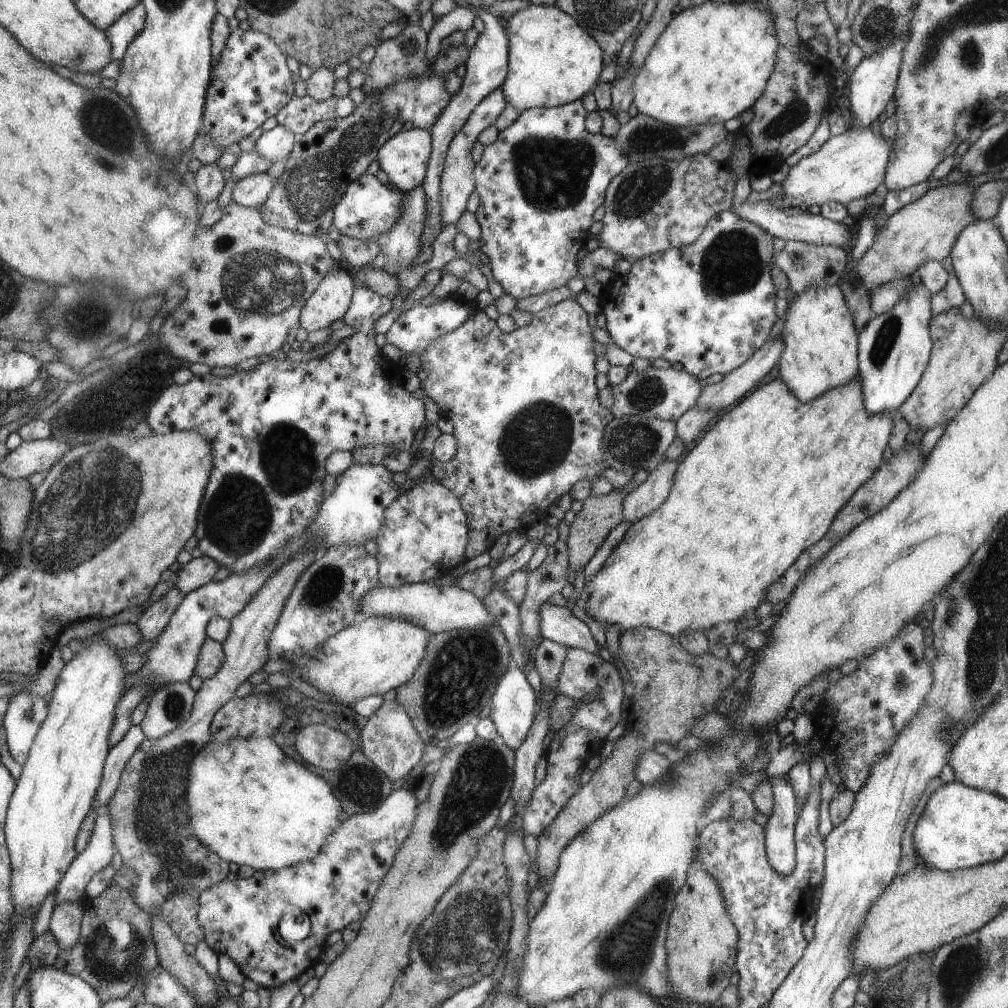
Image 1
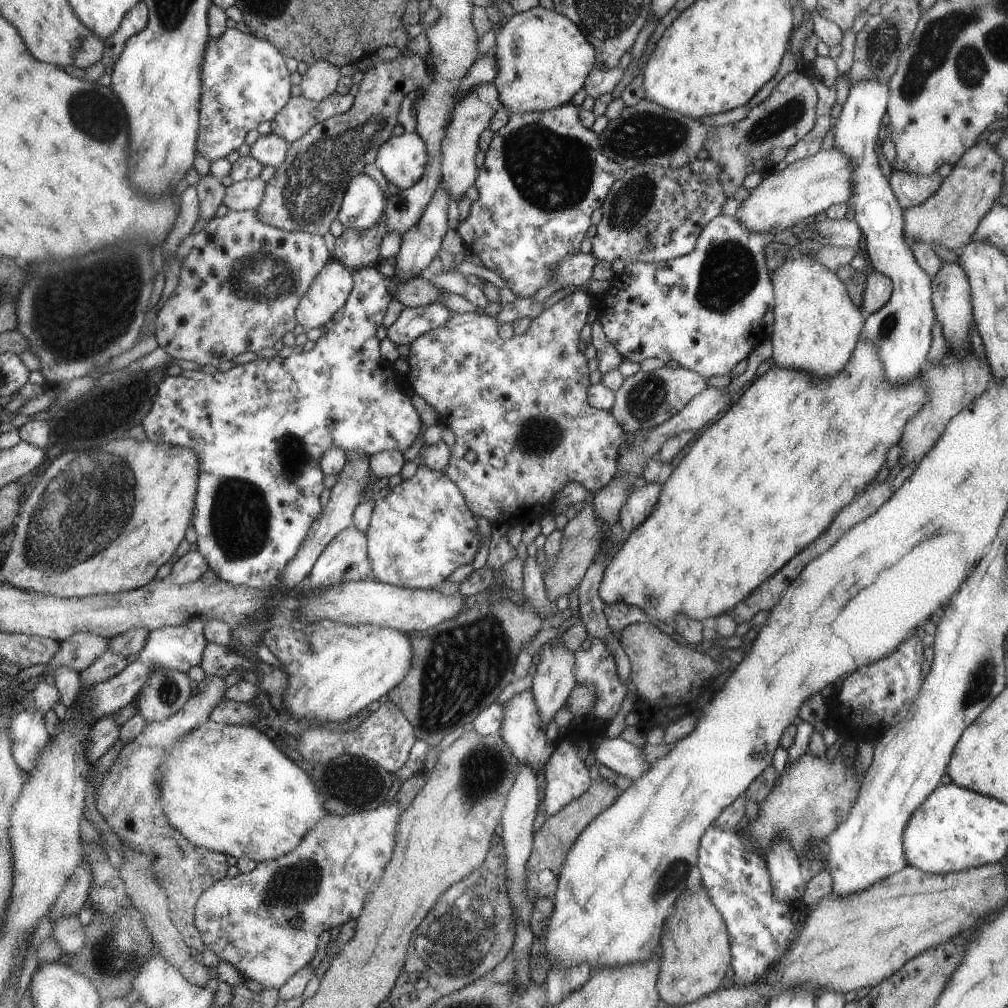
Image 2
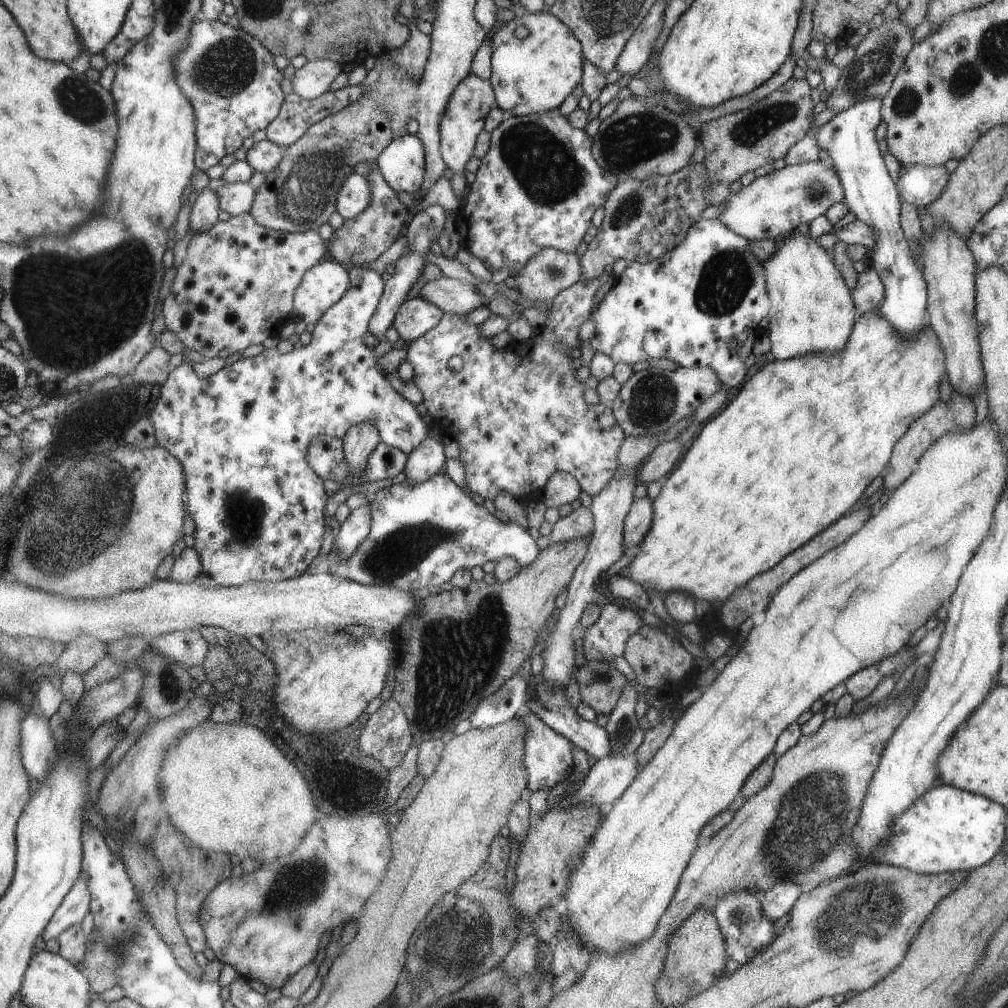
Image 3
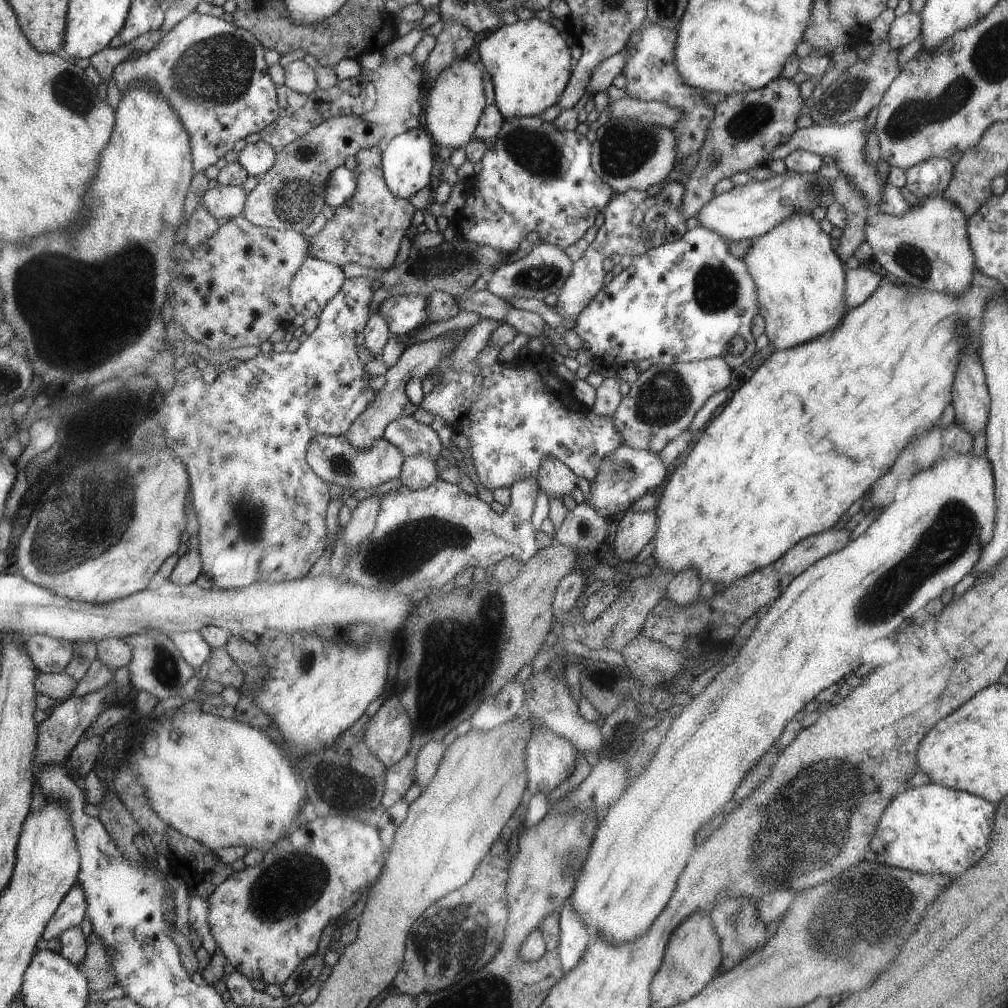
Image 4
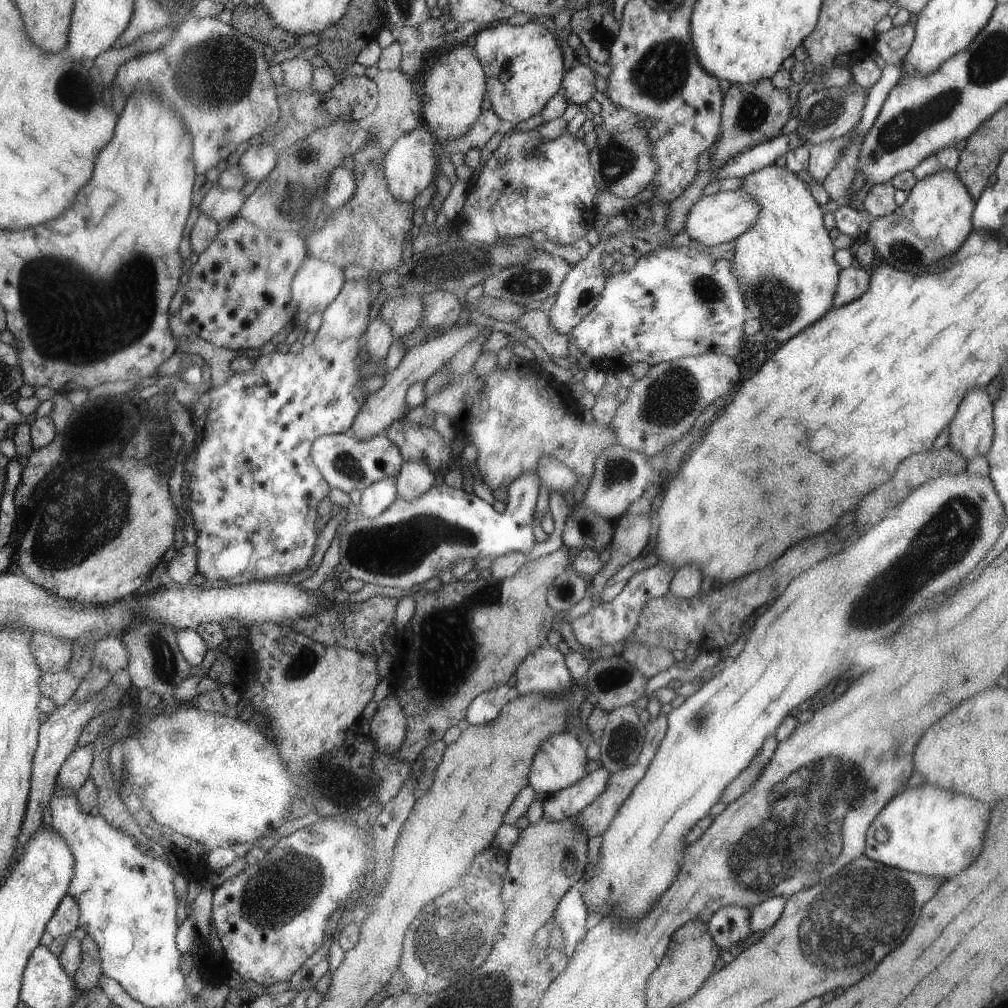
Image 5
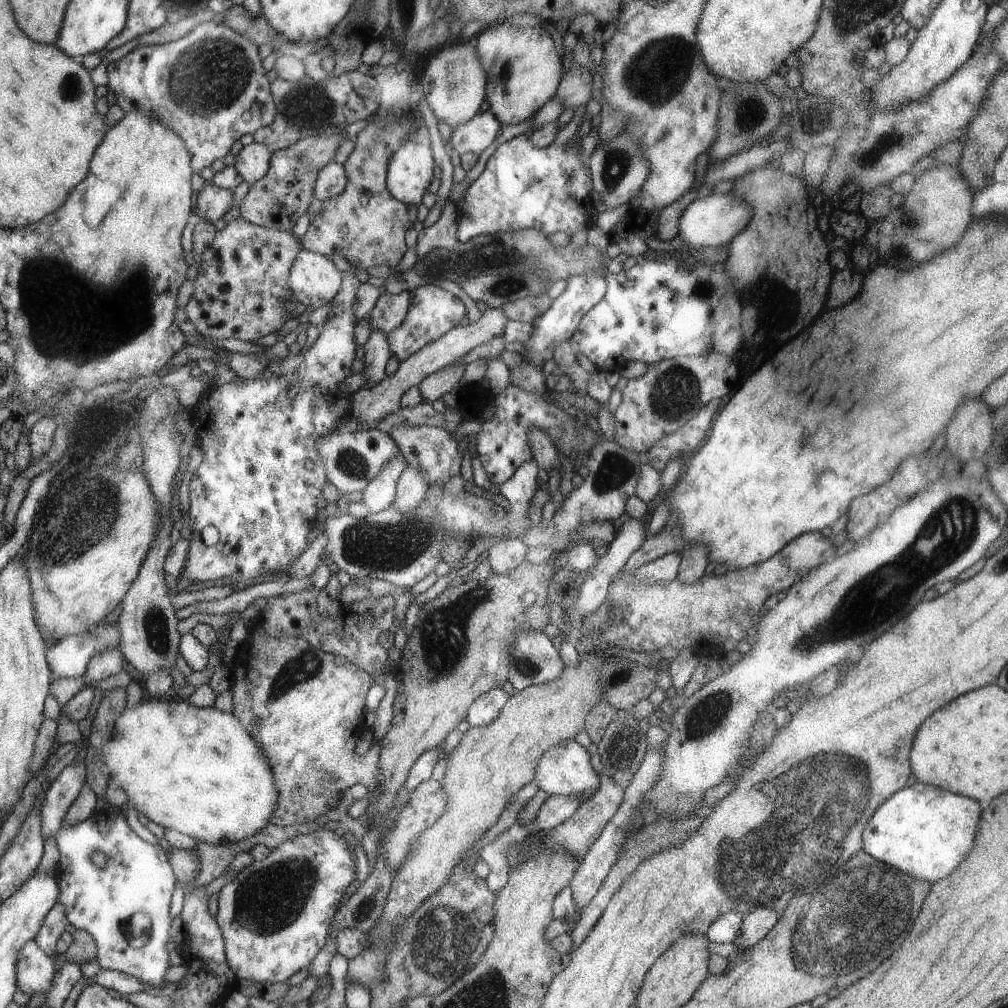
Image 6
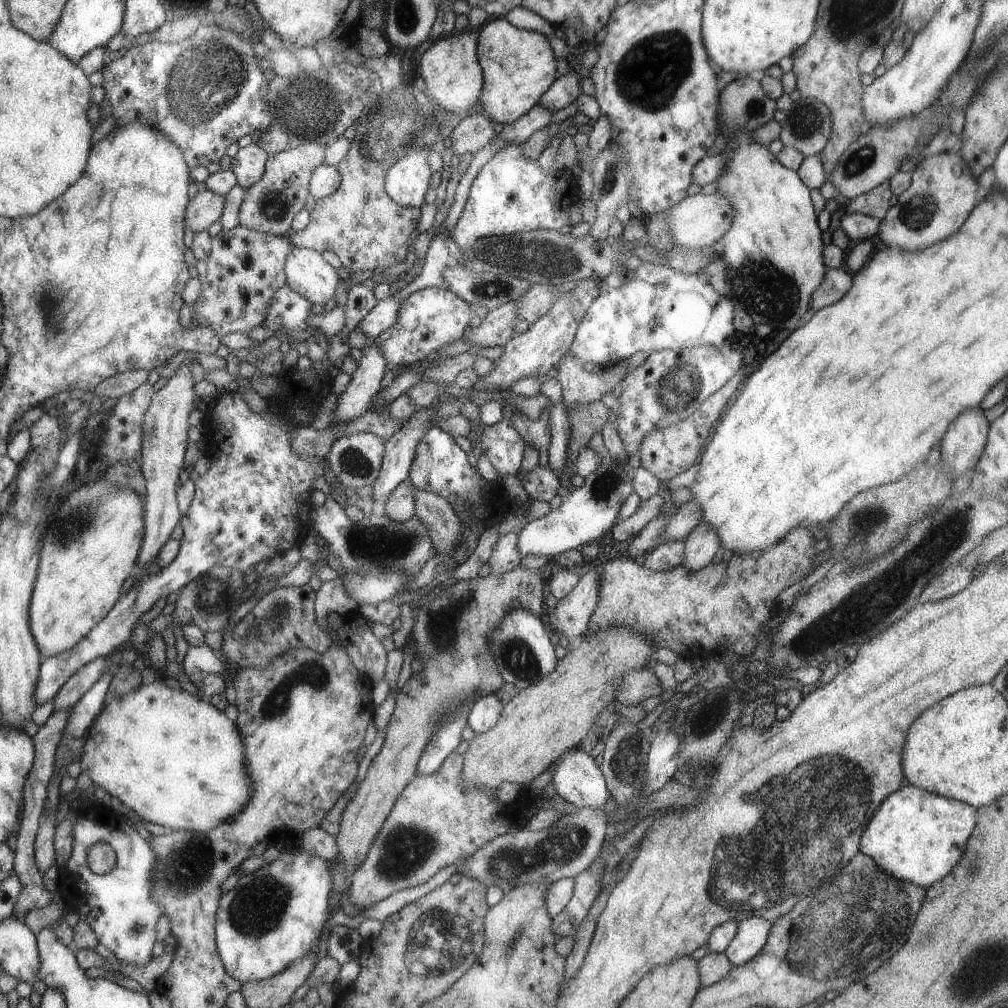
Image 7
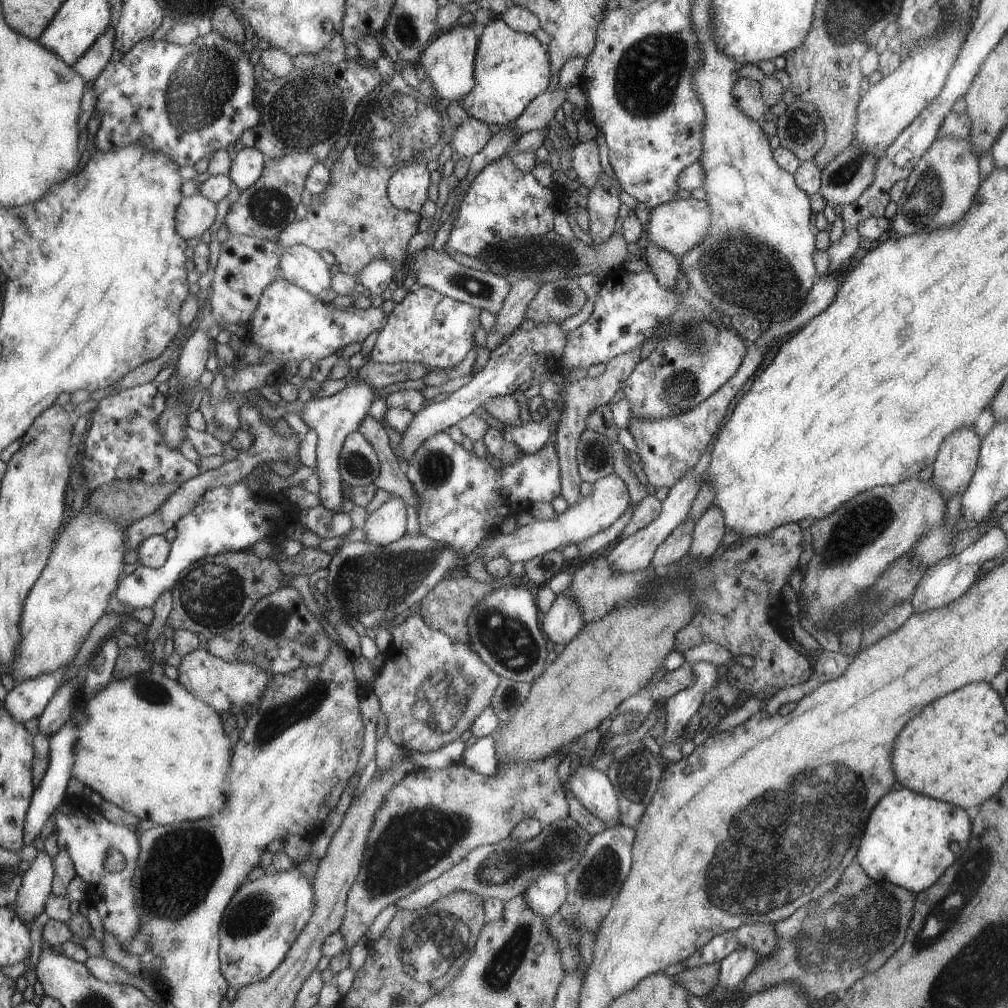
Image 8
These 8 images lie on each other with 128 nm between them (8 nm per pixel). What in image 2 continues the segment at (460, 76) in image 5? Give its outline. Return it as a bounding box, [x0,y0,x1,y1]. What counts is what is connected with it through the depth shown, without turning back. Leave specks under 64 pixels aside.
[442,83,500,201]

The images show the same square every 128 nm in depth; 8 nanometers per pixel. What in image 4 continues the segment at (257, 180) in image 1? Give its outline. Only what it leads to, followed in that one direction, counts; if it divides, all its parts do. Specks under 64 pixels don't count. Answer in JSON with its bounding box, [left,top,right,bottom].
[199,185,246,220]

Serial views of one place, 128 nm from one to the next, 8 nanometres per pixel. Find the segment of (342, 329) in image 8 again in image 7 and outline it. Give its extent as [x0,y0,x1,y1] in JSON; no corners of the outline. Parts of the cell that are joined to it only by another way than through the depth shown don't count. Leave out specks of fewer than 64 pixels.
[261,284,401,348]

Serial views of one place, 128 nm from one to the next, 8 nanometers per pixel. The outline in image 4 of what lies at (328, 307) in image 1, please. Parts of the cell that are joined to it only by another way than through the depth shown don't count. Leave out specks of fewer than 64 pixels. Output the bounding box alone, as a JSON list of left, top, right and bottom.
[290,256,345,317]

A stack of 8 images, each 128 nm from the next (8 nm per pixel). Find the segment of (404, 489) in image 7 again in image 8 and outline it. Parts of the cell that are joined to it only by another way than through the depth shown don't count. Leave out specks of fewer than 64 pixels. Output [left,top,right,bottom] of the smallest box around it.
[361,495,407,546]

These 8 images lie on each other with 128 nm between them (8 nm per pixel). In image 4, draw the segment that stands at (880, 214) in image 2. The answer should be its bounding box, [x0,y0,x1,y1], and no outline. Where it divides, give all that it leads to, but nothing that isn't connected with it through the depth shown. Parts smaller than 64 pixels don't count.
[765,118,886,208]

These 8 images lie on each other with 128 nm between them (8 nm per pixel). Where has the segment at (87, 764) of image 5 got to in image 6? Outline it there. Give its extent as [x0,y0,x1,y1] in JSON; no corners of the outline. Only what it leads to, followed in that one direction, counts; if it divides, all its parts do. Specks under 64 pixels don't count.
[43,760,87,838]

